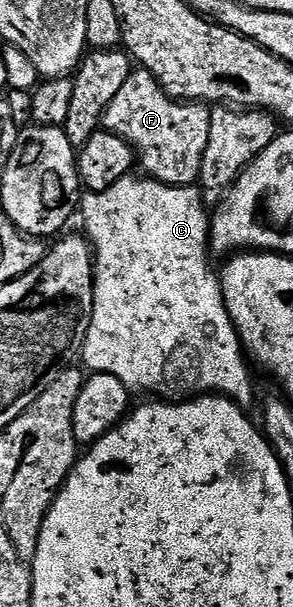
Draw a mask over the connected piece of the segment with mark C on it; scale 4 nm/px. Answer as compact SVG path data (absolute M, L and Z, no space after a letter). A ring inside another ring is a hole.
M146 175L134 176L121 177L115 185L99 193L87 192L80 201L80 217L82 213L82 221L86 224L84 233L92 246L94 255L94 306L86 338L82 341L80 356L83 363L81 364L90 373L114 375L131 391L143 389L144 392L150 393L146 395L153 395L155 398L171 403L189 401L203 395L221 395L229 397L238 405L249 407L254 401L254 385L250 382L250 369L246 366L247 358L244 356L242 339L234 329L222 298L219 274L210 266L210 257L212 258L212 250L209 246L210 217L202 194L197 188L188 185L165 185L162 181L155 181Z

